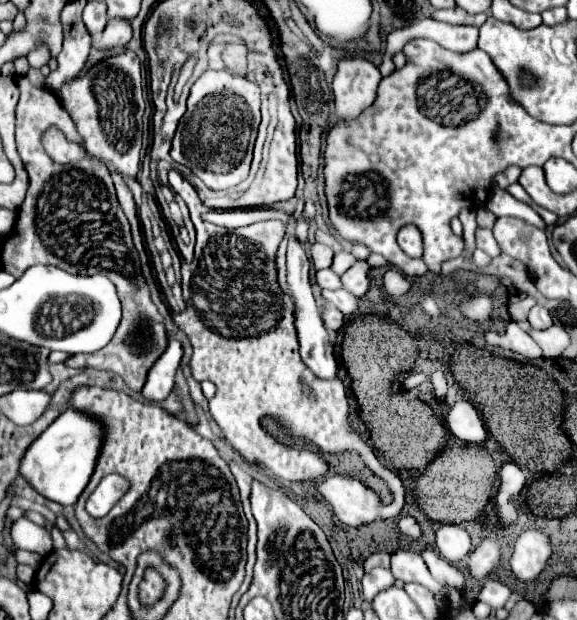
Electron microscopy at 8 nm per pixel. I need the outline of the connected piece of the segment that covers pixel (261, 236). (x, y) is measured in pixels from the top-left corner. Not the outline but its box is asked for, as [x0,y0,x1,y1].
[169,170,405,496]

